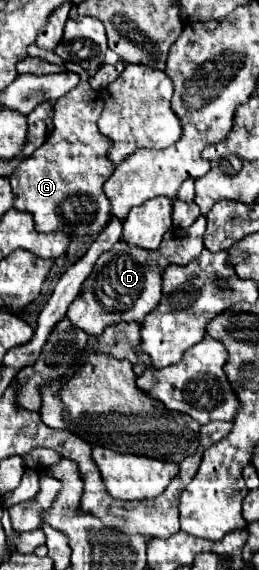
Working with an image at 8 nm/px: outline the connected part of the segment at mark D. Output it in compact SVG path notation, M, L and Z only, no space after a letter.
M200 216L188 228L170 228L162 238L162 244L154 252L144 252L144 248L134 248L134 244L124 244L120 240L104 252L92 274L82 284L82 292L68 308L68 318L76 328L82 328L90 336L102 334L102 330L120 320L136 320L142 322L148 312L158 306L162 296L162 272L168 264L188 264L192 262L204 248L202 236L206 230L206 218Z

